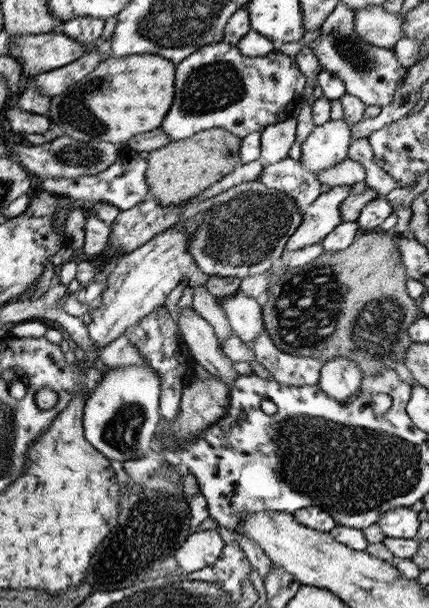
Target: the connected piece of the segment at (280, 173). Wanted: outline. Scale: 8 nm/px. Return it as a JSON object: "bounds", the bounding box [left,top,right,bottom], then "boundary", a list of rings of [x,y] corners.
{"bounds":[258,157,320,213],"boundary":[[[286,157],[280,162],[266,165],[258,180],[269,189],[285,192],[295,200],[299,213],[312,204],[320,195],[318,175],[306,170],[299,160]]]}

